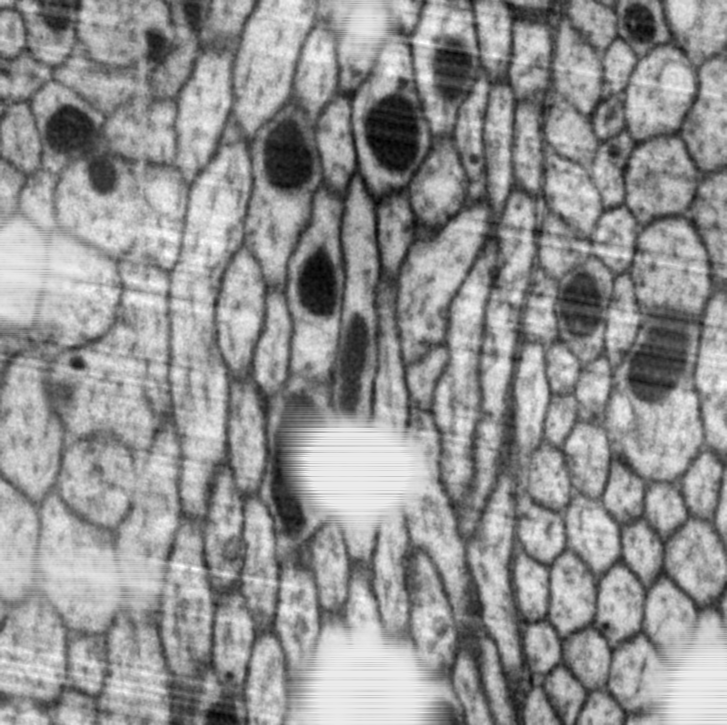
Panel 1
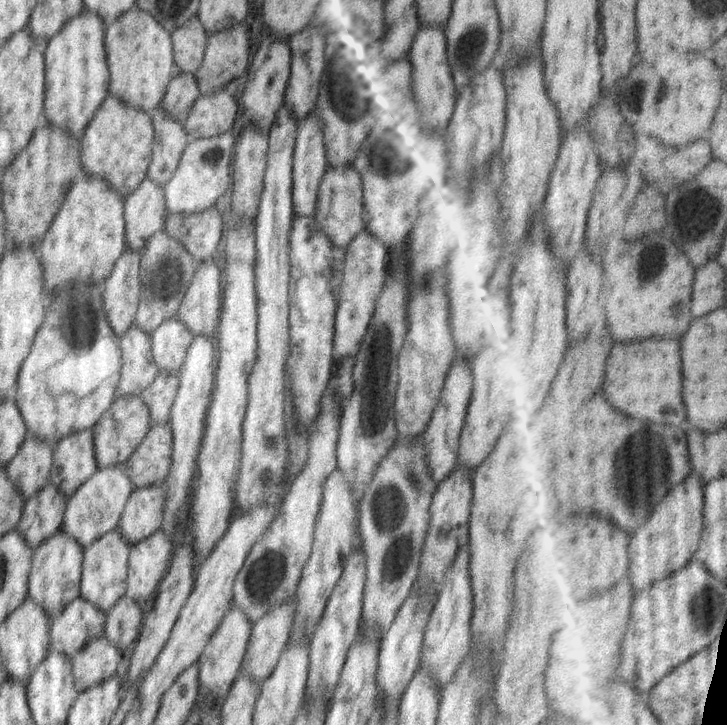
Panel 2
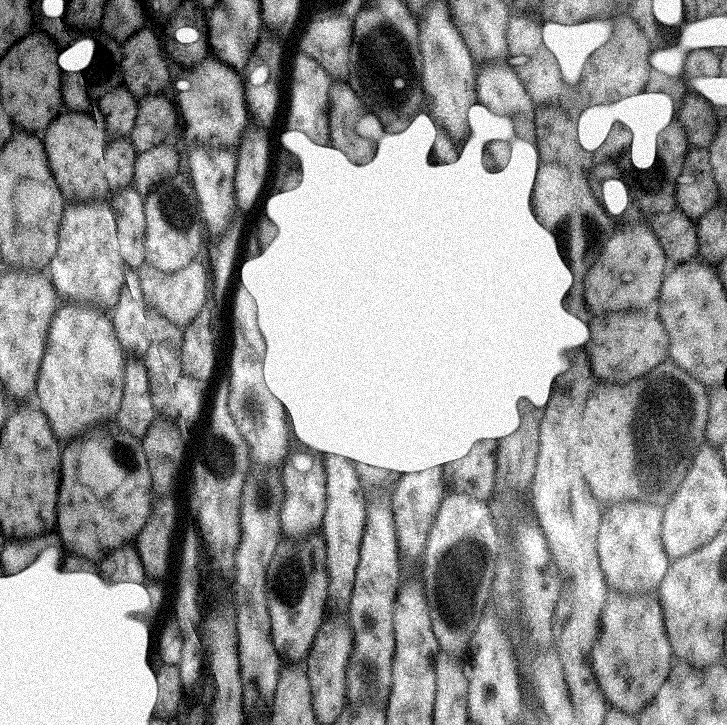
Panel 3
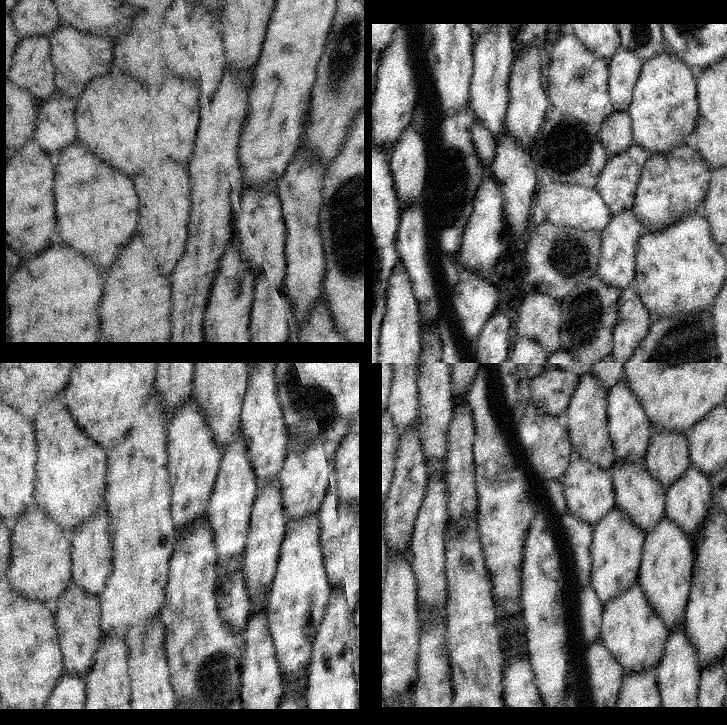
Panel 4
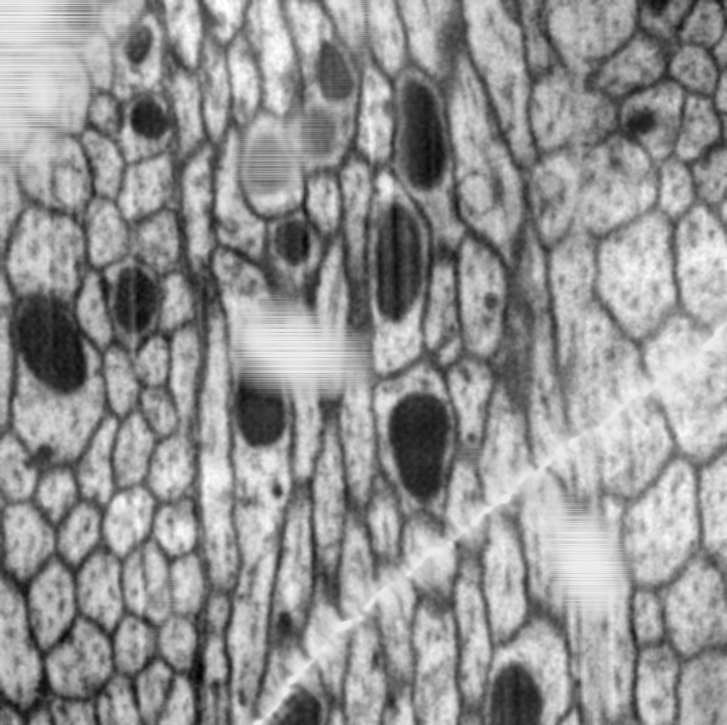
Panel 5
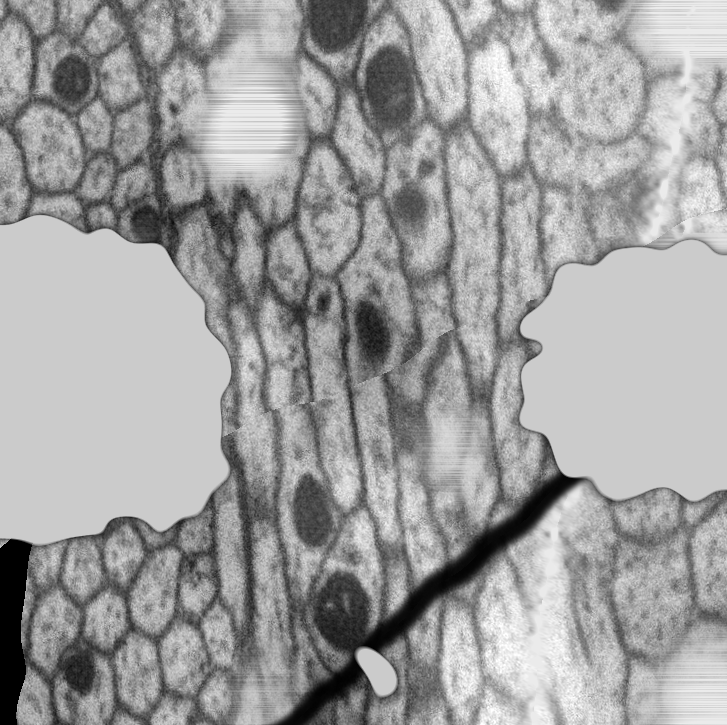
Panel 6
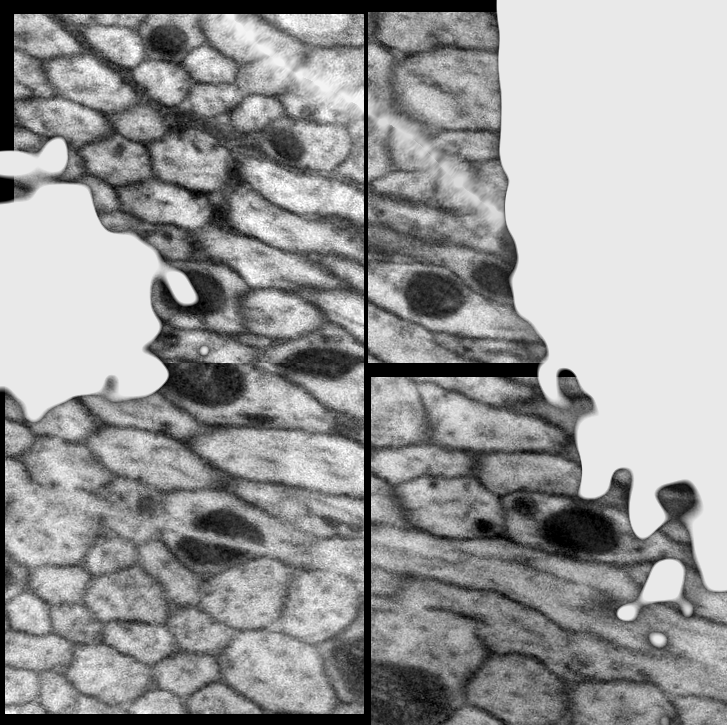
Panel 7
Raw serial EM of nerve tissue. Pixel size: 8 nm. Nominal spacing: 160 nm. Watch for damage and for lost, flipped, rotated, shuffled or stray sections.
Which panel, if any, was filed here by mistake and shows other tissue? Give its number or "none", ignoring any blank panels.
none

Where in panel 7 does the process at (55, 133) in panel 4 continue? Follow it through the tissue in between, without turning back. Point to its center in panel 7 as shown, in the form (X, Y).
(193, 632)

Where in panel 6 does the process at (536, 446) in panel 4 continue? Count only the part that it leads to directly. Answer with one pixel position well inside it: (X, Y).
(196, 534)

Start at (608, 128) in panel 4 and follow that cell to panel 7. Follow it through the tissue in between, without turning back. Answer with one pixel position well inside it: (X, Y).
(265, 77)

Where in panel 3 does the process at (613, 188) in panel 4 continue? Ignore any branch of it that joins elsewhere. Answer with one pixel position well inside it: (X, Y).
(128, 206)

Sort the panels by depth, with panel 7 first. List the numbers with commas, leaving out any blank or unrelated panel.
7, 3, 6, 2, 1, 5, 4

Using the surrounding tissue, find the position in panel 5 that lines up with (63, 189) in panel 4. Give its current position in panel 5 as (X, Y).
(666, 233)

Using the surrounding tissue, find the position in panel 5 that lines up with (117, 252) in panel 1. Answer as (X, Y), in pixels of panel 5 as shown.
(601, 260)

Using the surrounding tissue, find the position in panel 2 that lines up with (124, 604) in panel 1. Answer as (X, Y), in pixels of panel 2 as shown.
(546, 660)

